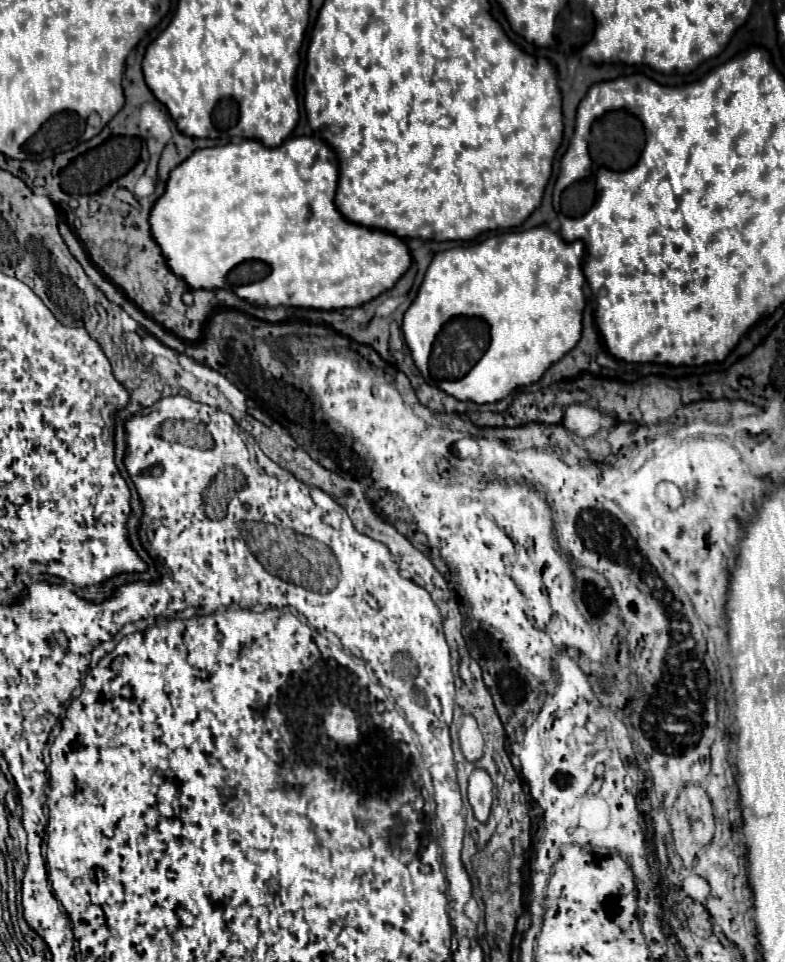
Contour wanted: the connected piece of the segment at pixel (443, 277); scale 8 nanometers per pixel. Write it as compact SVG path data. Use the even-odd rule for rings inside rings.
M535 227L535 229L527 229L527 231L519 231L519 233L507 233L507 235L503 233L503 235L489 237L485 243L479 243L479 245L453 247L453 249L437 253L433 257L427 273L425 273L425 279L423 279L423 285L419 287L417 297L413 299L413 303L409 305L409 309L403 315L403 325L401 325L405 343L411 351L415 367L423 375L425 383L445 391L447 395L451 395L459 401L473 401L473 403L479 403L479 405L501 401L511 391L515 391L517 387L537 383L553 363L557 363L567 351L571 351L577 345L577 341L581 337L581 315L583 315L583 309L585 309L585 297L583 297L585 277L583 277L583 271L581 271L583 255L585 255L585 247L583 247L581 241L579 241L579 251L577 251L577 243L565 243L549 227Z

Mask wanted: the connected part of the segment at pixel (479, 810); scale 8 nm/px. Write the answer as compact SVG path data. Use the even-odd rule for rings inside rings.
M475 769L469 777L469 803L475 819L479 823L487 823L493 805L493 781L483 769Z

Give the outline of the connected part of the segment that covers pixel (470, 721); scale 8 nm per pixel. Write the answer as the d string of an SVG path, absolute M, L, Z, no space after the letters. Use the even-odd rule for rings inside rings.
M471 715L463 717L463 725L459 729L459 741L461 741L461 751L467 761L475 763L483 757L483 737L477 727L477 721Z

